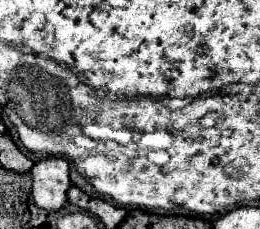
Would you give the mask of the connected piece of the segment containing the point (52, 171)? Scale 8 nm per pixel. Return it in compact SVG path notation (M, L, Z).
M43 158L31 168L33 200L47 212L57 212L67 202L67 190L71 186L69 166L65 158Z

